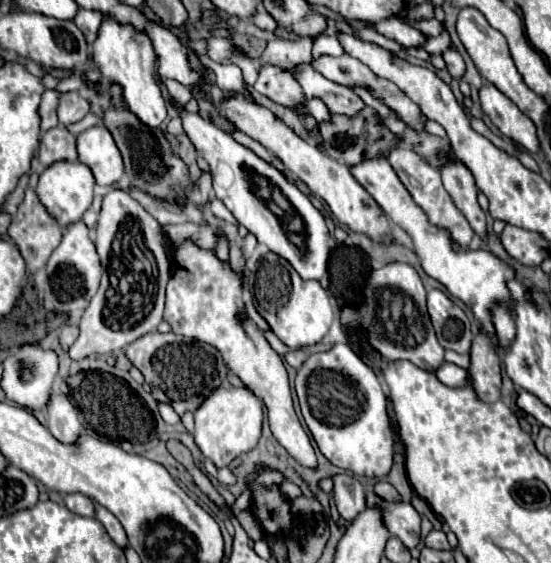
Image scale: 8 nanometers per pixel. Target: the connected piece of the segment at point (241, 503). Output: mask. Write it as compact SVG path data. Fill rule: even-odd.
M250 490L244 491L241 496L230 506L233 515L238 515L241 511L245 510L252 500L252 492Z

